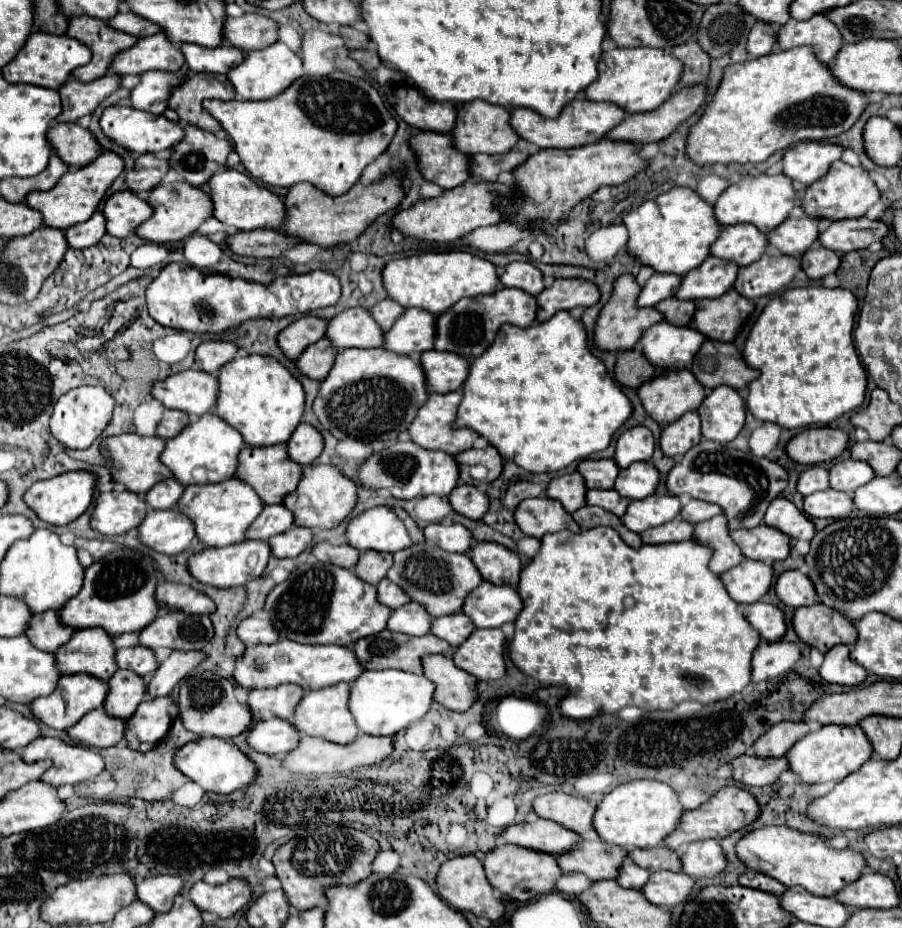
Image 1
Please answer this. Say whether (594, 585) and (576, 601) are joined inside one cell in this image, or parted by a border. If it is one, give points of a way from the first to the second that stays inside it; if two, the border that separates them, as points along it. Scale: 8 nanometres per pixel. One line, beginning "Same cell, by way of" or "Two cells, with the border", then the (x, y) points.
Same cell, by way of (573, 594)

